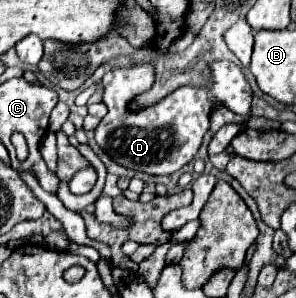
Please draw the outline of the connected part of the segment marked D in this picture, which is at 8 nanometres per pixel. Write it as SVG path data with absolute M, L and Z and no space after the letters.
M218 61L212 65L214 85L206 89L180 87L150 107L138 107L134 99L146 93L154 83L152 65L136 65L130 69L112 69L104 75L102 101L108 107L108 115L96 127L96 143L118 165L144 171L150 175L170 175L194 159L204 133L210 127L208 115L214 101L220 101L238 115L250 117L252 89L240 67L230 61Z

